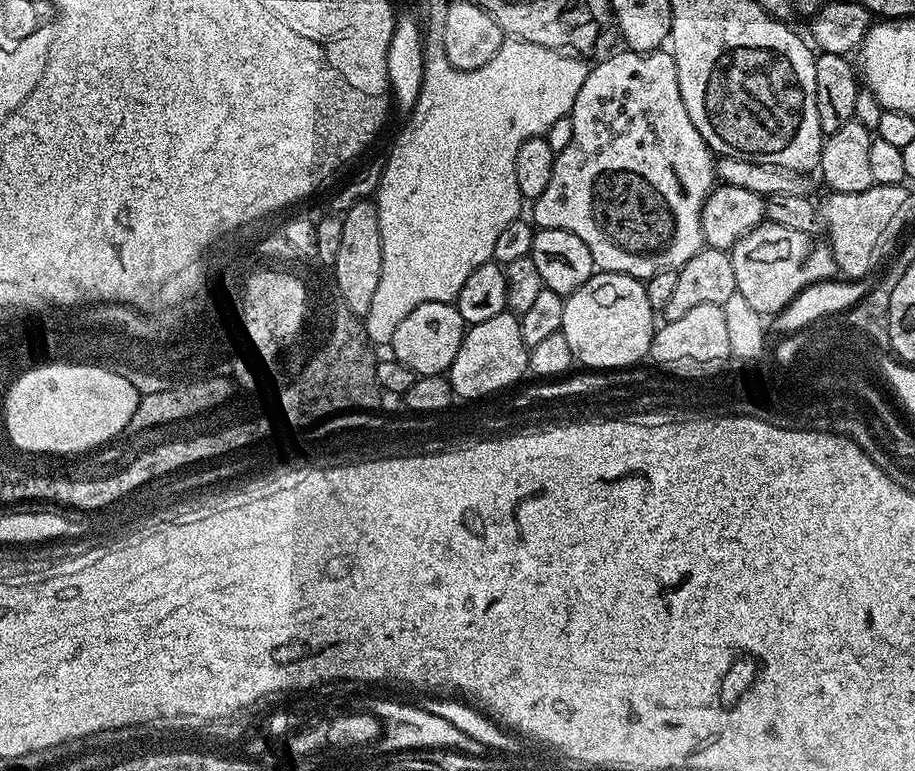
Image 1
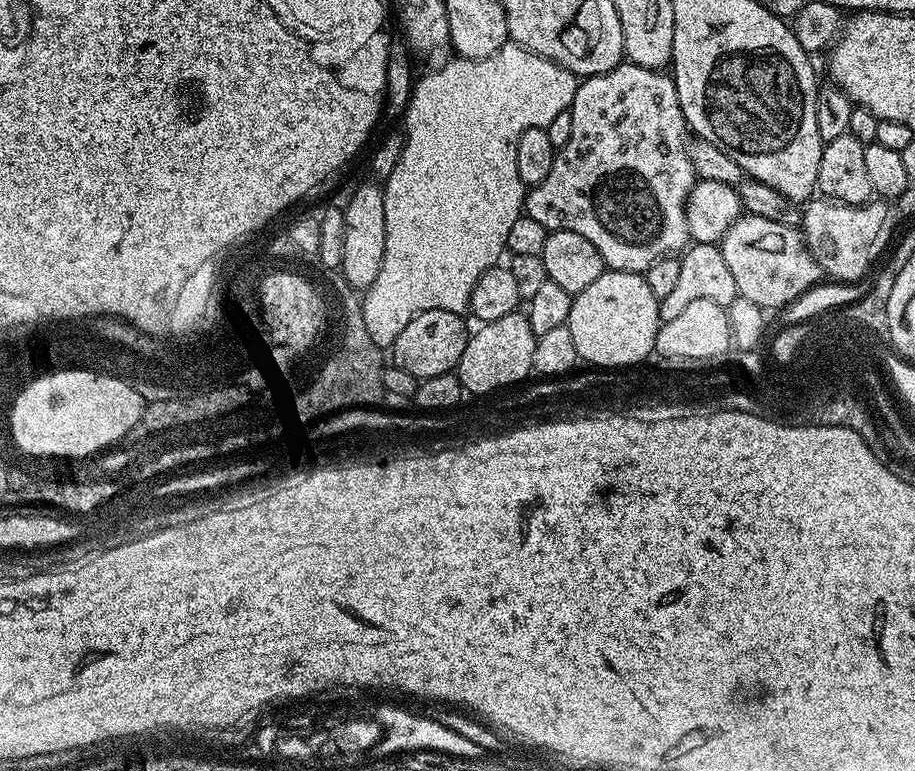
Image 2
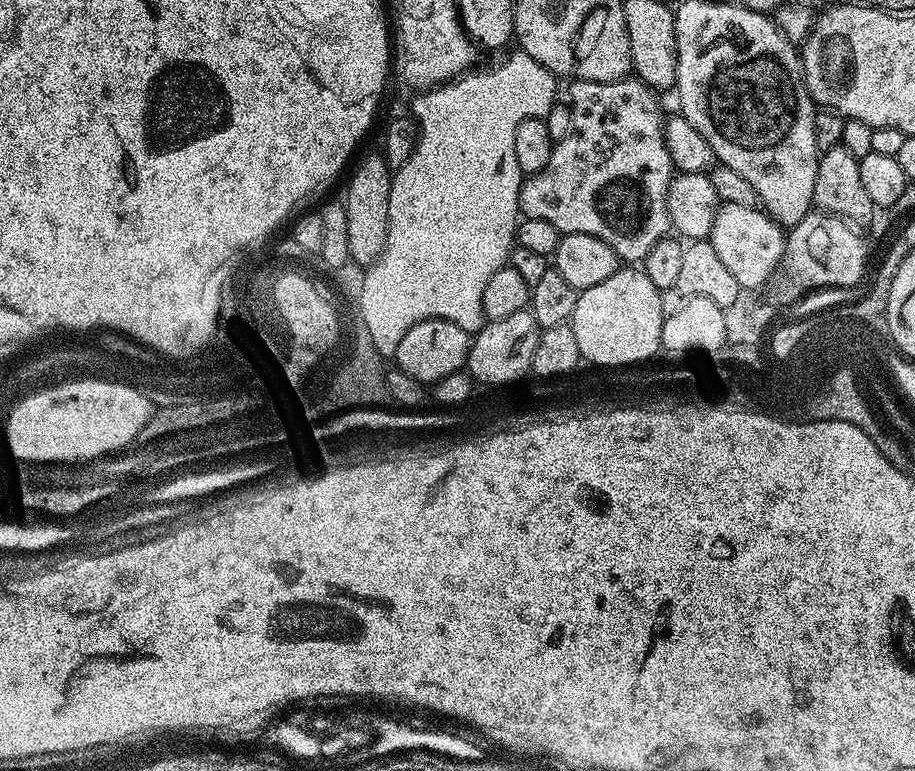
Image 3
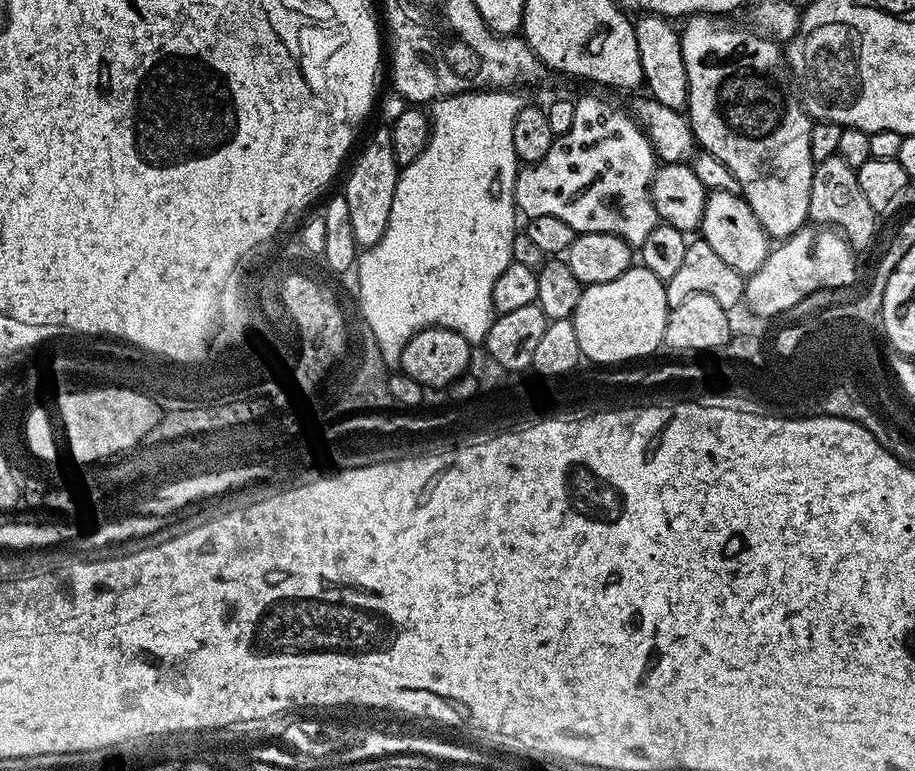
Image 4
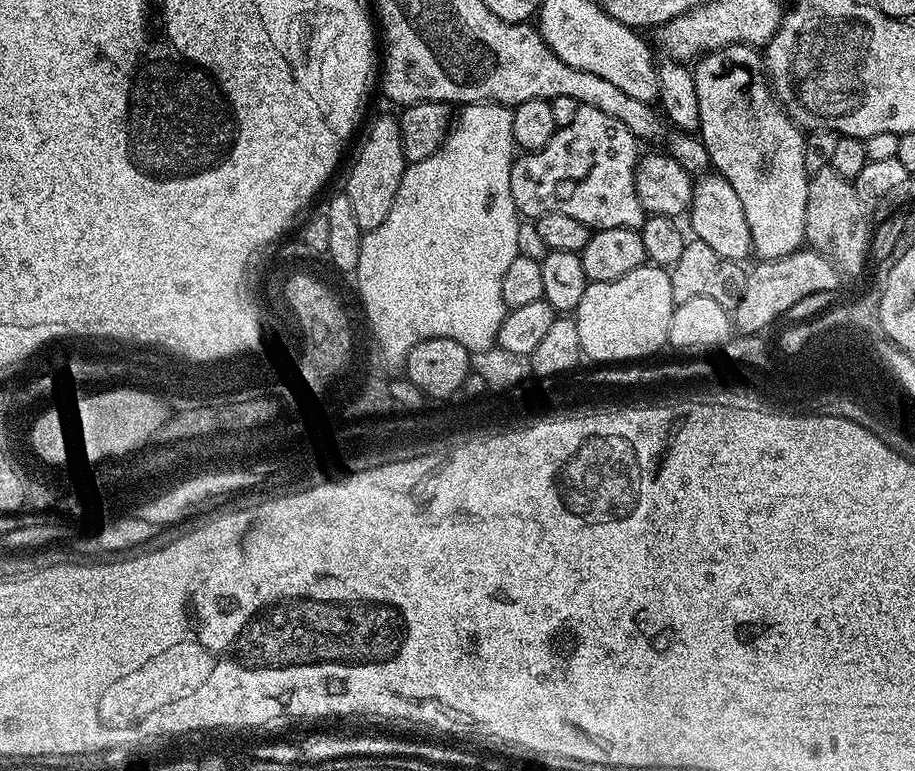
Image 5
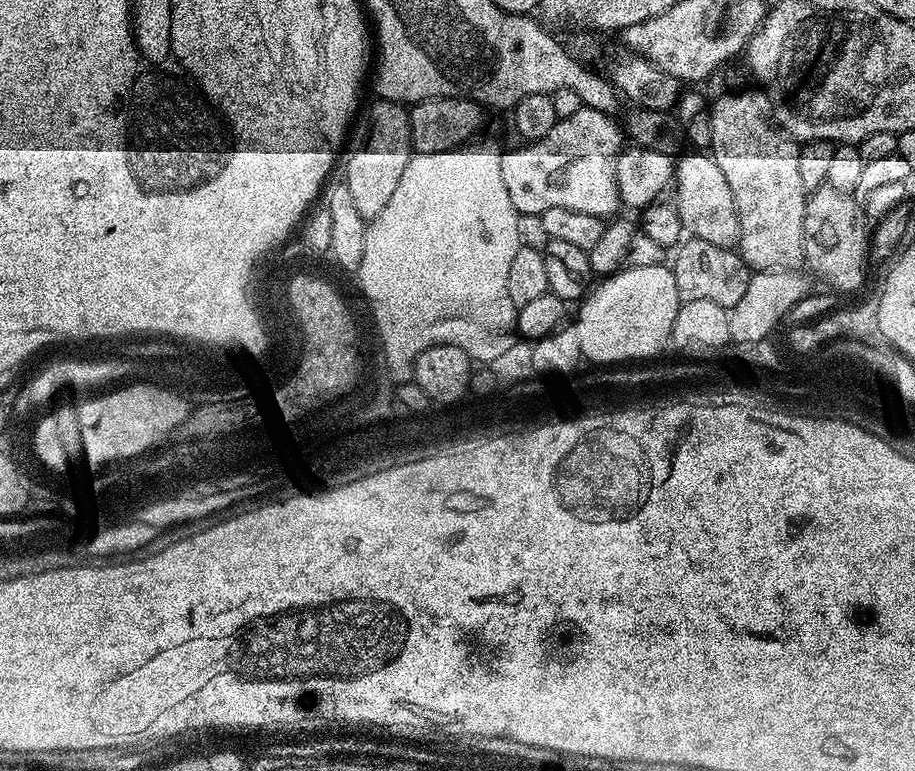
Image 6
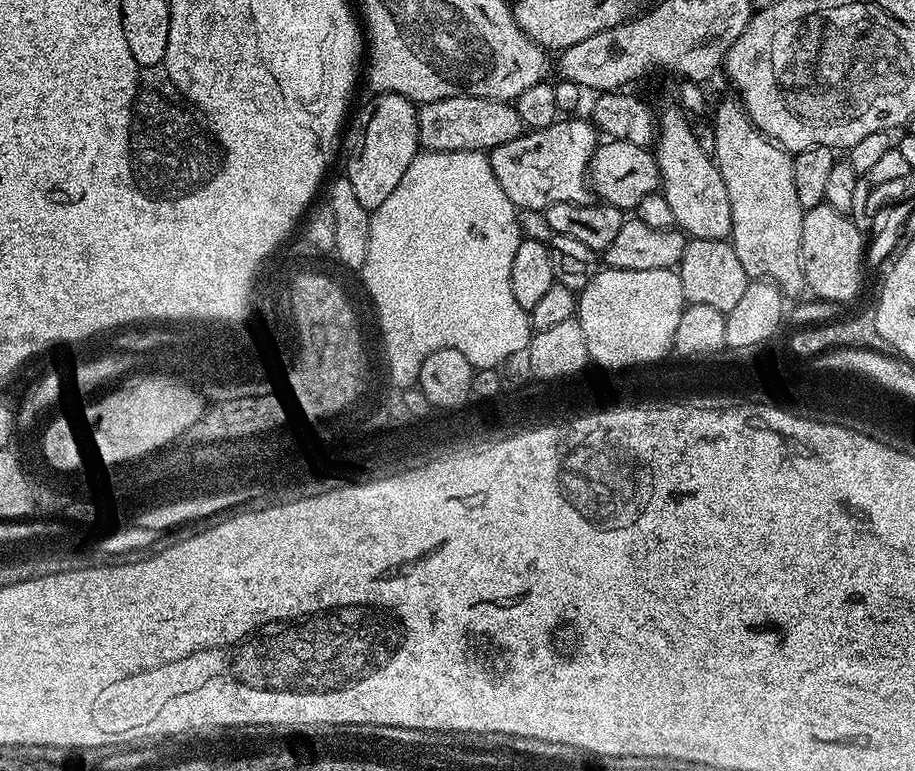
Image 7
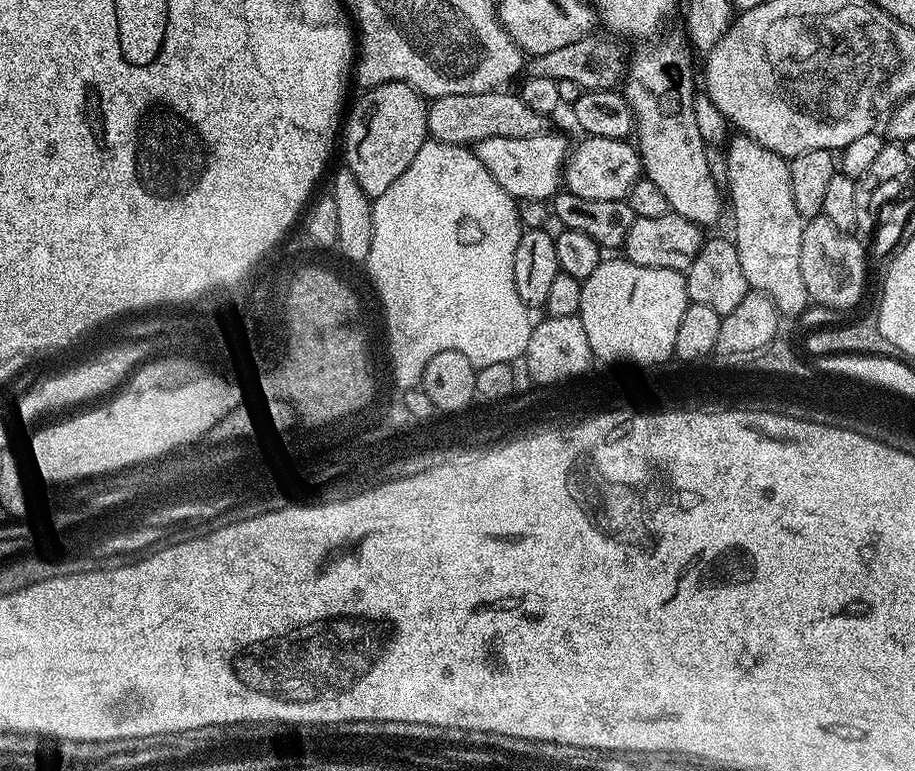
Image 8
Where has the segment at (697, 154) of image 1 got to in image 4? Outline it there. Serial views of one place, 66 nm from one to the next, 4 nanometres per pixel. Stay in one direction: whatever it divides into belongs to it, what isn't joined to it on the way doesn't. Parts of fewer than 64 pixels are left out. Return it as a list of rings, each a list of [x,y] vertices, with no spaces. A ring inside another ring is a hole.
[[[584,96],[576,100],[576,109],[574,110],[574,123],[570,125],[570,130],[566,130],[566,134],[558,136],[550,146],[550,151],[546,153],[546,158],[542,158],[536,164],[524,164],[516,173],[516,185],[514,186],[514,198],[519,215],[524,218],[533,216],[541,216],[542,214],[550,214],[550,218],[562,218],[562,222],[566,222],[566,226],[570,226],[575,232],[601,232],[602,234],[614,234],[618,238],[622,238],[628,244],[638,246],[642,242],[646,242],[646,238],[650,235],[650,230],[654,230],[654,226],[661,223],[661,218],[656,213],[655,202],[651,196],[652,180],[658,167],[656,159],[656,150],[648,141],[648,136],[644,129],[641,128],[635,116],[627,107],[624,108],[616,100],[607,100],[604,96]]]

